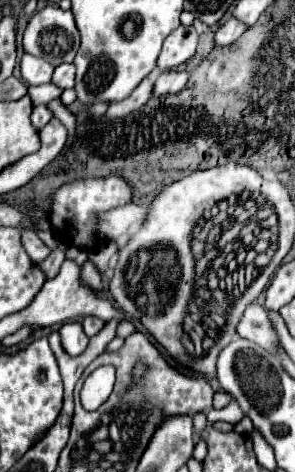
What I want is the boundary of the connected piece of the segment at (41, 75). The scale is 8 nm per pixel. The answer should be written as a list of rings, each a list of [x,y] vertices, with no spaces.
[[[24,54],[22,62],[22,78],[30,84],[30,86],[40,86],[40,84],[50,84],[52,82],[52,64],[48,64],[42,58],[36,58],[32,54]]]

